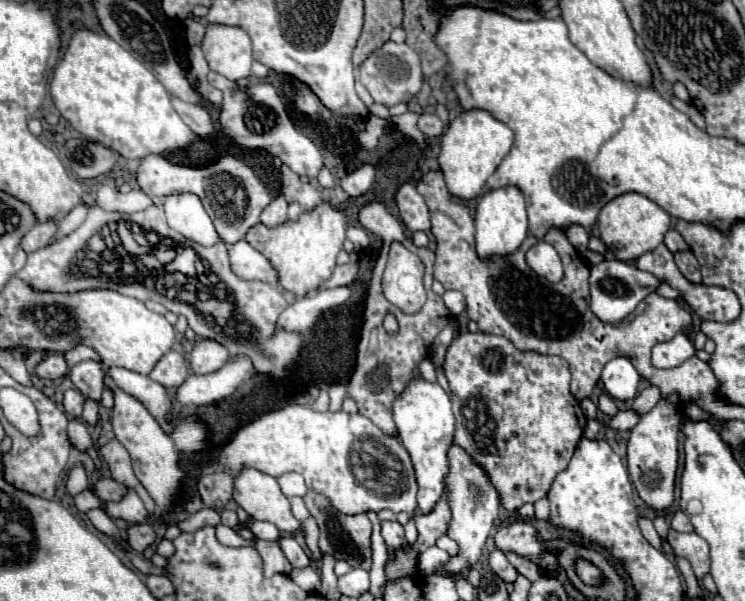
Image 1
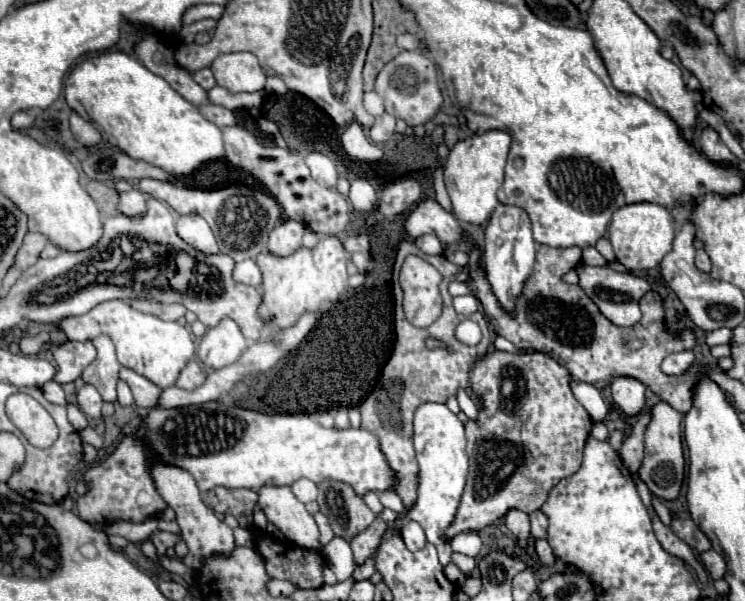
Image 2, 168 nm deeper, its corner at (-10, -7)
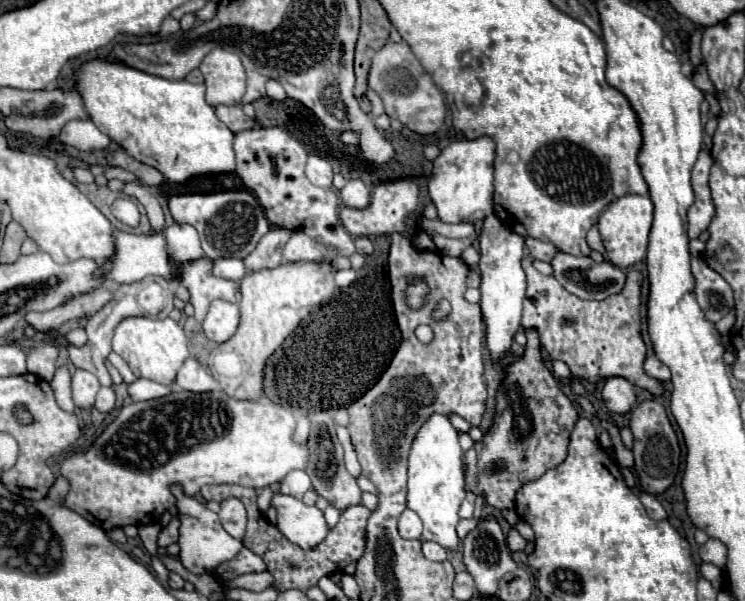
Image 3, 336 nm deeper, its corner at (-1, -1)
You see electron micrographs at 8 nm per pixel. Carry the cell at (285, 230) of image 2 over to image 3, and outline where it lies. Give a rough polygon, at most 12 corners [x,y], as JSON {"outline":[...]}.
{"outline":[[273,226],[245,258],[249,270],[275,268],[293,230]]}

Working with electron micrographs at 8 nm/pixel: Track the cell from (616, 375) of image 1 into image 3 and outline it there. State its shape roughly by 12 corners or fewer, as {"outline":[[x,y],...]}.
{"outline":[[609,378],[603,400],[611,412],[629,412],[635,404],[633,384]]}

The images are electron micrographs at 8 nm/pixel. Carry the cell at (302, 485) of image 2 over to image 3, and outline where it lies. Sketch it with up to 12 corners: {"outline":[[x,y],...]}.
{"outline":[[303,470],[289,472],[279,490],[303,498],[311,480]]}

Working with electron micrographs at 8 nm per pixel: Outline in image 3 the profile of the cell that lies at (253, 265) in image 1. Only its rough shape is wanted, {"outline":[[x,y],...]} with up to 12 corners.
{"outline":[[239,258],[215,260],[213,274],[241,280],[247,268]]}

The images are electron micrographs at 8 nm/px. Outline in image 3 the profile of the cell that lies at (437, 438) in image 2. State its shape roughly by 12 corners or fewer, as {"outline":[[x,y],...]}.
{"outline":[[423,422],[409,452],[407,508],[421,540],[457,548],[465,500],[457,430]]}

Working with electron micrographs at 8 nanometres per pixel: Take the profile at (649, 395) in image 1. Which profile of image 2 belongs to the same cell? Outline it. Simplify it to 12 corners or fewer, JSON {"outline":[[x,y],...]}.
{"outline":[[650,412],[638,416],[620,458],[630,472],[638,472],[644,458],[644,430]]}

